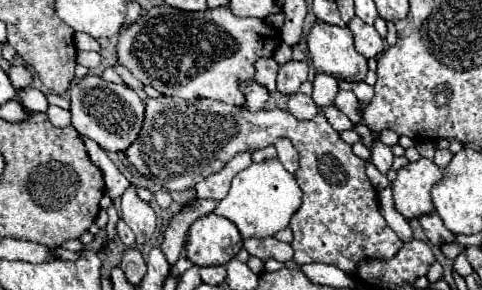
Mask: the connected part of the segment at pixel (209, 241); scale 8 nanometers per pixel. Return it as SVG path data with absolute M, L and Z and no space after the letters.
M206 214L188 230L186 252L196 266L218 266L230 262L242 250L242 234L228 218Z

